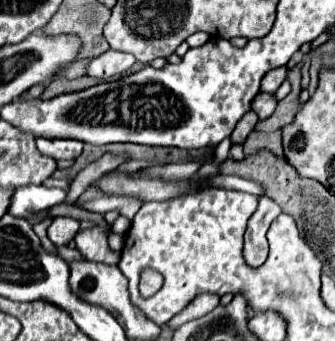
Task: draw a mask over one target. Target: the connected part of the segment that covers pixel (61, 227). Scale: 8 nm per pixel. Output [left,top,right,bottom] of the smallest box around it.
[49,216,79,246]

